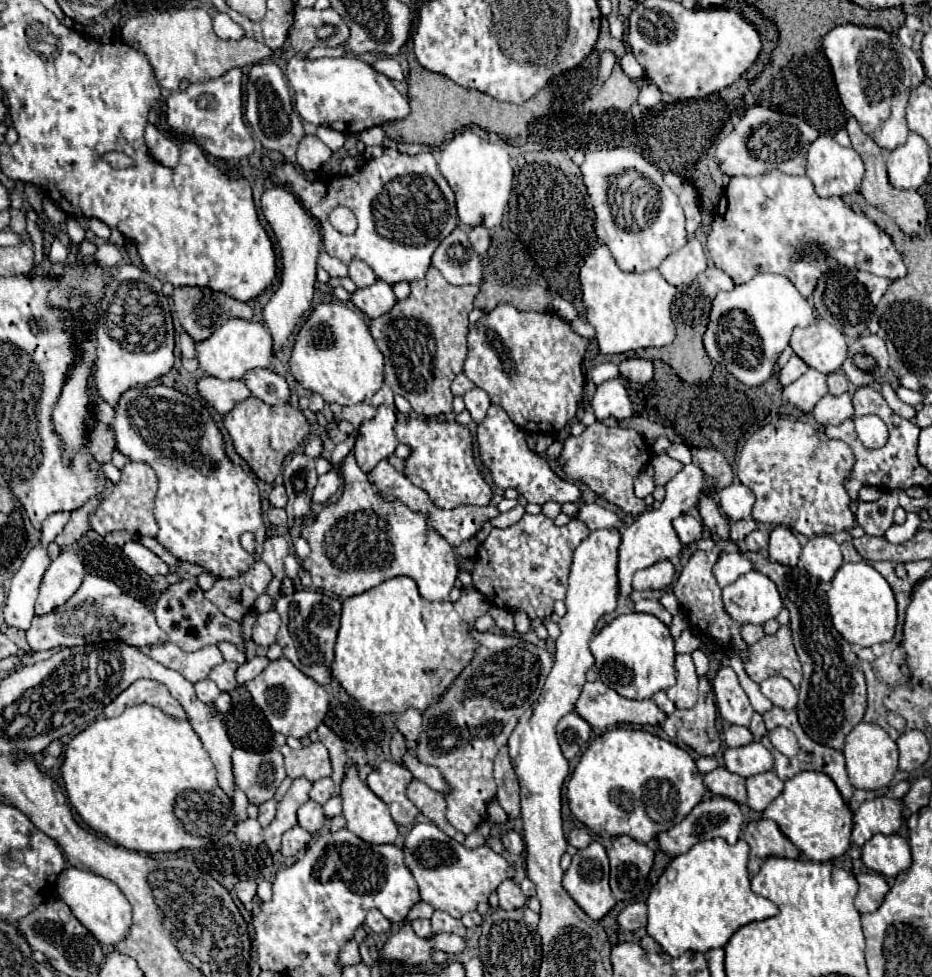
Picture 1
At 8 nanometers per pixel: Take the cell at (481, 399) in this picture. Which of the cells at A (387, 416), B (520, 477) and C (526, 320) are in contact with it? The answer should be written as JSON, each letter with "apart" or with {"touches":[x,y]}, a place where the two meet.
{"A":"apart","B":{"touches":[485,414]},"C":{"touches":[486,392]}}

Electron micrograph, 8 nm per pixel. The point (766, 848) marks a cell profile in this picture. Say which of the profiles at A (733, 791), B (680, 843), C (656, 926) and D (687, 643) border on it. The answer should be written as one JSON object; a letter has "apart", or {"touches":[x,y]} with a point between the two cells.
{"A":"apart","B":{"touches":[741,829]},"C":{"touches":[748,855]},"D":"apart"}

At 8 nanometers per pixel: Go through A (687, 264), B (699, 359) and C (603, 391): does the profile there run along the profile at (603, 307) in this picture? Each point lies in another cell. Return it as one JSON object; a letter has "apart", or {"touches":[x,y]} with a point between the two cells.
{"A":{"touches":[665,278]},"B":{"touches":[673,323]},"C":"apart"}

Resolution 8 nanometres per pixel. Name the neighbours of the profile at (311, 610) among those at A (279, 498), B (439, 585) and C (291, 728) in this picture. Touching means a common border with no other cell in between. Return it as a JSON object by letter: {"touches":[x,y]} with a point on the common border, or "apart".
{"A":"apart","B":{"touches":[327,593]},"C":{"touches":[304,673]}}

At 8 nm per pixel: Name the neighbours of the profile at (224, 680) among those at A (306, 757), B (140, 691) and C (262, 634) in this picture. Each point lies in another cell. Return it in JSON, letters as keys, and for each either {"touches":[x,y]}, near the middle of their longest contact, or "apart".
{"A":"apart","B":"apart","C":"apart"}

